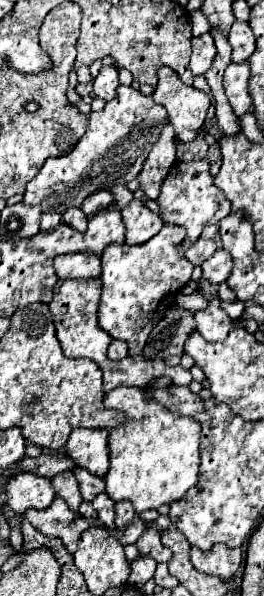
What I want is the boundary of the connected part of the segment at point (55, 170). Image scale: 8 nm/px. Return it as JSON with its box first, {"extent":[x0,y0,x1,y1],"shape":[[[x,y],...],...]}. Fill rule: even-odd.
{"extent":[23,86,165,212],"shape":[[[119,86],[117,98],[109,100],[101,112],[91,112],[87,132],[79,144],[67,156],[45,160],[37,176],[27,184],[23,204],[39,204],[43,212],[63,212],[71,206],[81,206],[81,202],[97,190],[127,184],[139,174],[165,122],[165,108],[155,104],[151,96],[141,94],[133,86]]]}

